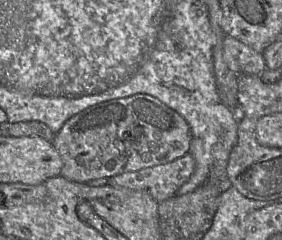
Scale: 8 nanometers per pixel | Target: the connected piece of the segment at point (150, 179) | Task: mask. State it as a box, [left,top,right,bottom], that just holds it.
[107,152,195,203]

